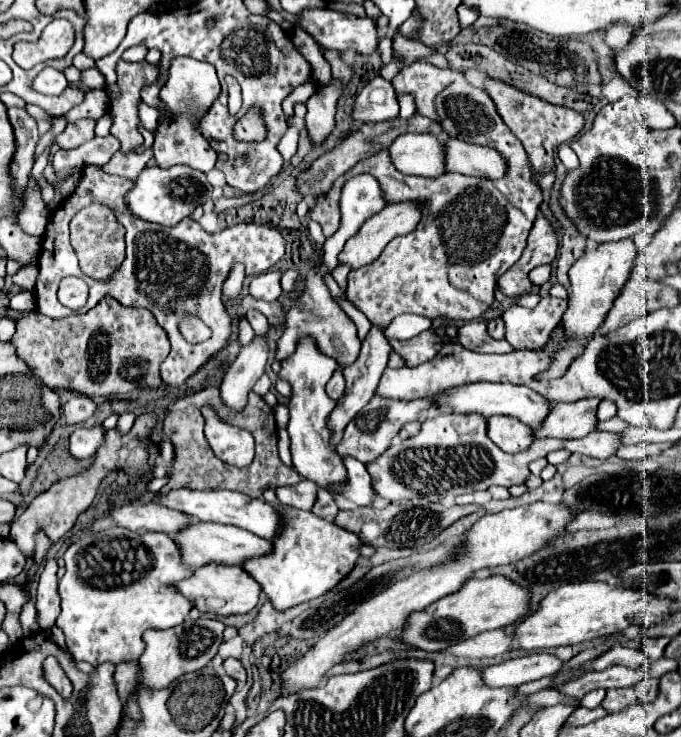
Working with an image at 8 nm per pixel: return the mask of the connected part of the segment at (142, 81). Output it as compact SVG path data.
M120 60L116 66L118 74L118 96L110 98L108 112L112 116L112 128L110 134L116 136L122 144L120 150L130 152L132 148L143 144L144 138L138 130L140 116L138 116L138 104L140 104L140 90L148 84L154 84L160 76L160 66L150 62L124 62Z

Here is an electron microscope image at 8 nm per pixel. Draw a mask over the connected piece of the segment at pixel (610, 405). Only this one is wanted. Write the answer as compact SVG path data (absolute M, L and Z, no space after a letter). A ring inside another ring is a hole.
M602 400L598 406L598 420L608 420L616 416L616 404L610 400Z

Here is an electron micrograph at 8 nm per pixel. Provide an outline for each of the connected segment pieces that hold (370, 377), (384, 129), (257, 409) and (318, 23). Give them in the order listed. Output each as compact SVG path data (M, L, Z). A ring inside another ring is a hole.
M372 324L370 332L368 332L368 338L364 338L362 342L362 352L360 352L360 358L344 368L344 380L346 380L346 390L342 394L342 398L338 400L336 408L332 410L330 418L328 418L328 426L332 428L334 434L342 434L342 430L346 428L346 424L370 402L370 398L376 394L376 384L382 376L385 368L388 366L388 356L392 354L392 346L388 342L388 338L384 336L384 330L378 326L378 324Z
M414 114L408 122L402 120L402 118L396 118L396 120L390 120L390 122L376 122L376 124L362 124L354 134L350 134L348 138L344 138L334 150L326 152L324 156L320 156L318 160L312 162L312 166L304 172L300 172L296 176L296 184L298 184L298 192L308 200L308 202L314 202L316 196L320 196L320 192L328 192L332 182L342 176L348 168L352 168L358 160L378 152L380 148L388 148L396 136L400 134L406 134L406 132L428 132L428 134L436 134L436 136L444 136L444 130L440 128L438 122L432 122L420 114ZM408 124L408 126L406 126Z
M208 388L190 396L180 398L178 402L174 402L168 410L166 410L166 418L164 418L164 432L168 434L168 438L174 444L174 462L172 462L172 472L170 472L170 482L162 488L162 492L168 492L172 488L192 488L192 490L234 490L234 492L242 492L250 498L262 498L262 492L266 488L278 488L278 486L290 486L290 484L298 484L300 482L300 474L286 466L280 456L278 456L278 434L276 434L276 420L272 414L272 408L254 392L250 392L248 398L248 406L244 412L228 412L228 408L220 402L218 396L218 388ZM210 406L220 420L224 420L226 424L236 424L238 428L248 430L254 440L256 440L256 456L252 460L250 466L244 468L236 468L236 466L228 466L222 464L212 448L208 446L208 440L204 436L204 416L202 416L202 408Z
M310 8L310 10L304 10L298 14L296 26L302 28L306 34L310 34L322 48L330 48L330 50L338 50L338 52L344 52L346 48L354 48L360 54L372 54L378 46L376 24L368 16L358 18L358 16L336 12L330 8Z

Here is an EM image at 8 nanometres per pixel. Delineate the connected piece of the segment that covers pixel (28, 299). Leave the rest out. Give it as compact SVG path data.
M26 290L26 292L22 292L22 294L12 296L8 308L16 310L16 312L24 312L24 310L32 310L32 308L36 308L36 304L34 304L34 294L32 294L30 290Z

